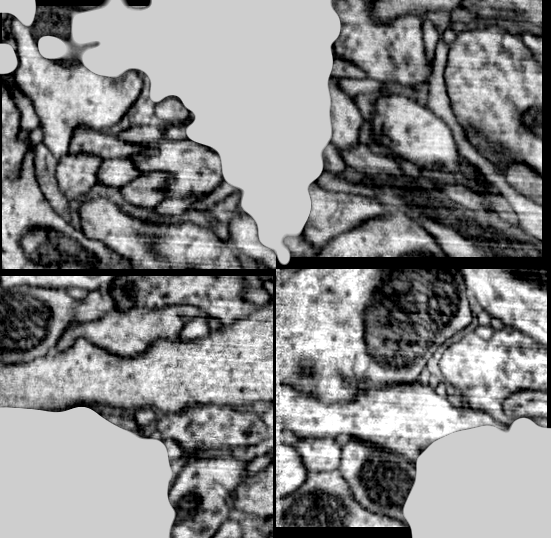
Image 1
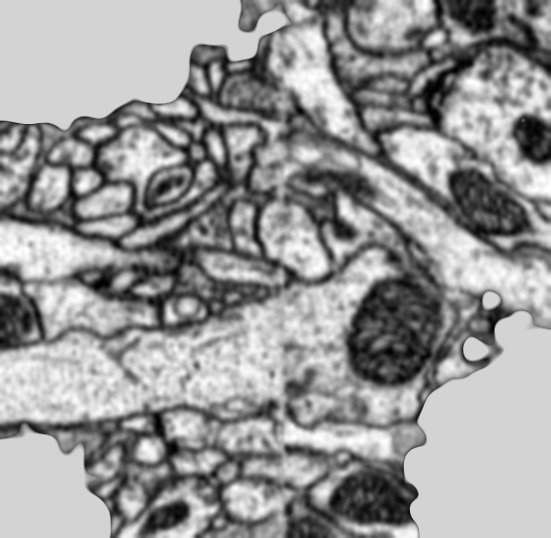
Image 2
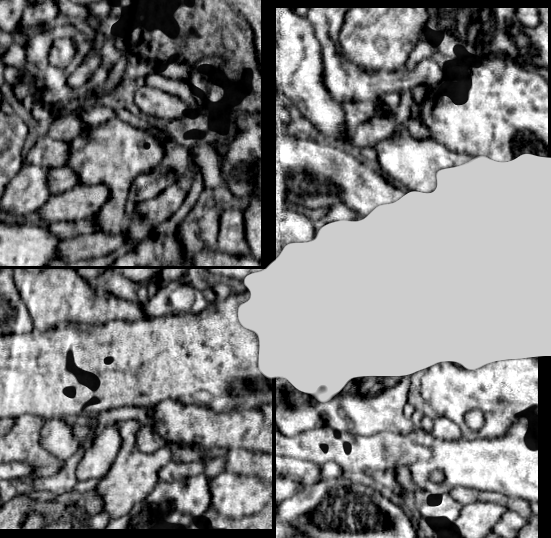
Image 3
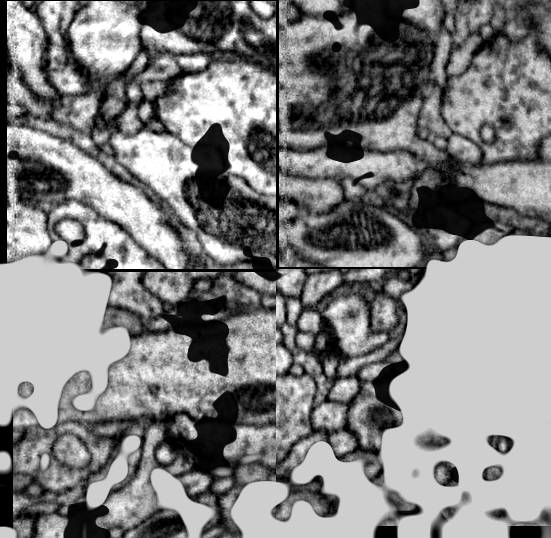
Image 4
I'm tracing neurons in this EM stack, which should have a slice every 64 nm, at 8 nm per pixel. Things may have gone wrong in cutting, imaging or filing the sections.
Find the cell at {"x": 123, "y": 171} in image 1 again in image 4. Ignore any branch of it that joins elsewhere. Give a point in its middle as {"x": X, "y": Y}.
{"x": 342, "y": 443}

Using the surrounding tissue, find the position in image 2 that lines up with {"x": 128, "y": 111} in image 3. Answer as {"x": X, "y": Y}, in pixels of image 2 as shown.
{"x": 143, "y": 115}

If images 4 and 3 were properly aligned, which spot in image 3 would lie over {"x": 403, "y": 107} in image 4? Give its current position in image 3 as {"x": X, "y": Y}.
{"x": 386, "y": 389}

